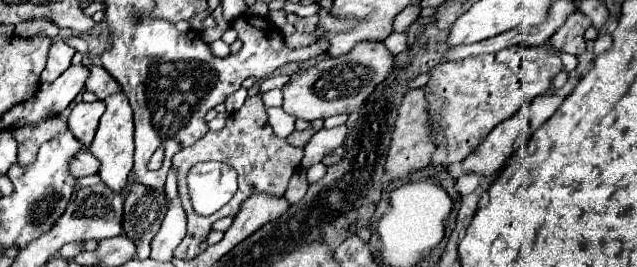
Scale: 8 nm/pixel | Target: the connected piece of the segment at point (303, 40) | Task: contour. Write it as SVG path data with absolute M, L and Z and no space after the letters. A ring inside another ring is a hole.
M320 31L312 33L312 35L296 32L296 34L286 37L286 43L288 43L288 47L292 48L305 47L310 45L310 43L314 43L314 41L318 41L318 37L320 37L320 35L322 35Z

